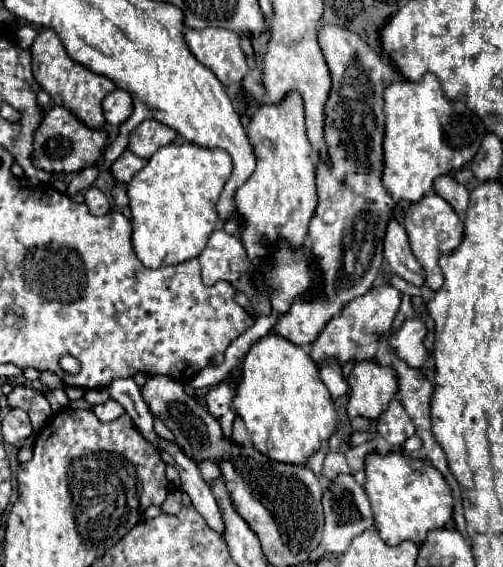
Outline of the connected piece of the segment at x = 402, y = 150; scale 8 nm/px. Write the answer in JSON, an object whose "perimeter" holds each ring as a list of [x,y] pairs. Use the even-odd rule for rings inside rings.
{"perimeter":[[[434,74],[420,82],[394,82],[384,92],[384,170],[382,184],[394,200],[418,202],[440,174],[464,168],[486,134],[482,120],[460,100],[448,100]]]}

